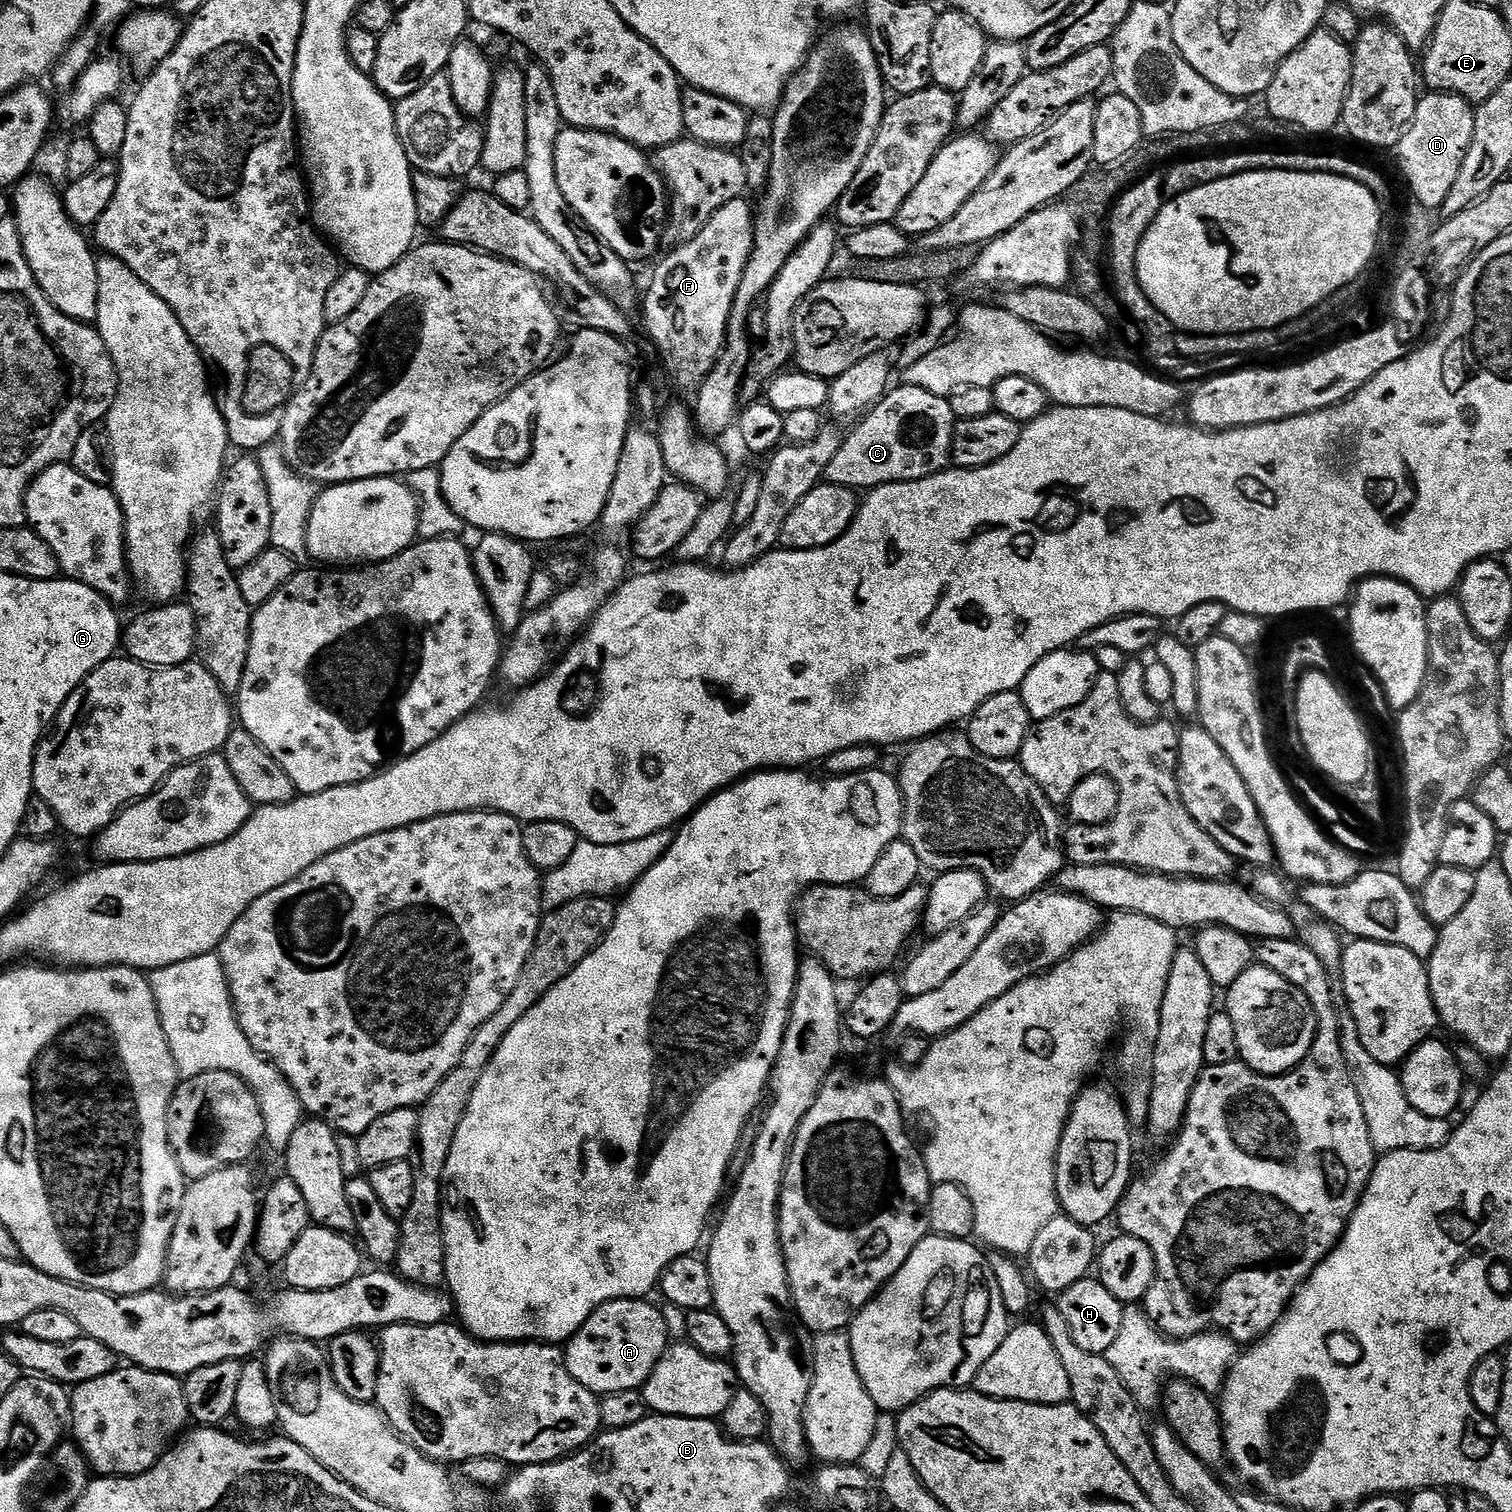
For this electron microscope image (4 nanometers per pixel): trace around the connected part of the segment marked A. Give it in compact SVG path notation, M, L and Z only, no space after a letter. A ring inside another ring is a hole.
M647 1299L611 1300L598 1306L590 1318L567 1341L562 1359L575 1380L597 1397L622 1390L640 1390L670 1347L664 1313Z

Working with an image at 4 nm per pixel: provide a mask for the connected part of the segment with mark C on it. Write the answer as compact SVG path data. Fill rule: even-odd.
M901 383L901 388L893 387L875 405L868 409L859 421L860 425L849 436L843 437L840 449L826 473L827 483L837 484L853 490L871 490L884 484L905 484L911 480L921 480L945 471L952 460L952 435L956 429L956 417L952 412L952 401L949 397L939 397L930 390L918 385Z

